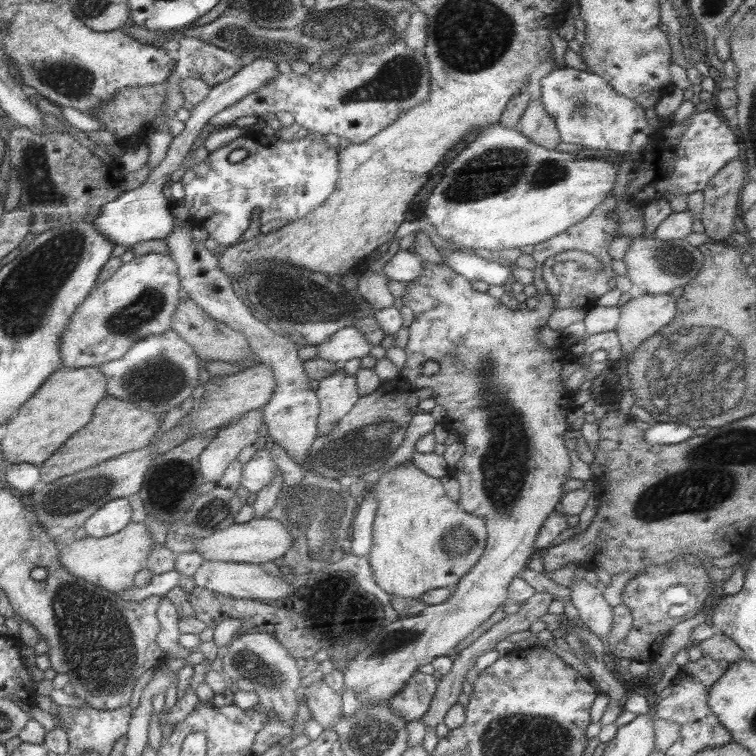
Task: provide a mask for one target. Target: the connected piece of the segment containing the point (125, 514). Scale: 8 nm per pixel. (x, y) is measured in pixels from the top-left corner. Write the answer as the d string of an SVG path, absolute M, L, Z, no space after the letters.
M129 497L115 498L102 505L85 522L88 536L102 538L120 532L128 526L132 518L132 506Z

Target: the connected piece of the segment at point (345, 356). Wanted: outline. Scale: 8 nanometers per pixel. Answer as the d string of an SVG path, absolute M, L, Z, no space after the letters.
M350 325L332 334L317 346L318 358L330 362L347 362L352 358L364 358L368 356L372 344L368 343L366 334L358 331L354 325Z

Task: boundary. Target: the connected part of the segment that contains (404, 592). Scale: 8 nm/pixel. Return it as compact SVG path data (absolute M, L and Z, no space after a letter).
M414 461L395 464L373 483L370 495L377 502L373 522L373 539L369 564L376 584L392 596L405 599L420 598L428 590L453 588L477 563L487 545L487 526L482 518L462 510L444 491L440 478L430 476L414 465Z

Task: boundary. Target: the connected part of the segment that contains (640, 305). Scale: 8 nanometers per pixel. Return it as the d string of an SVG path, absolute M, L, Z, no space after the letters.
M643 294L622 306L615 330L619 334L623 352L618 360L620 367L627 366L629 354L670 324L677 312L677 298L670 294Z

